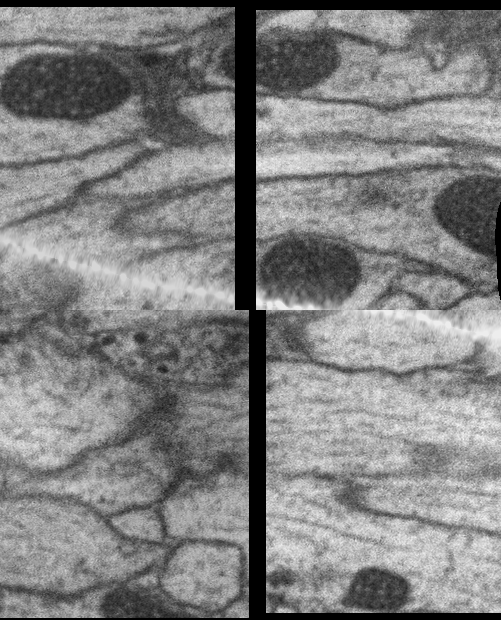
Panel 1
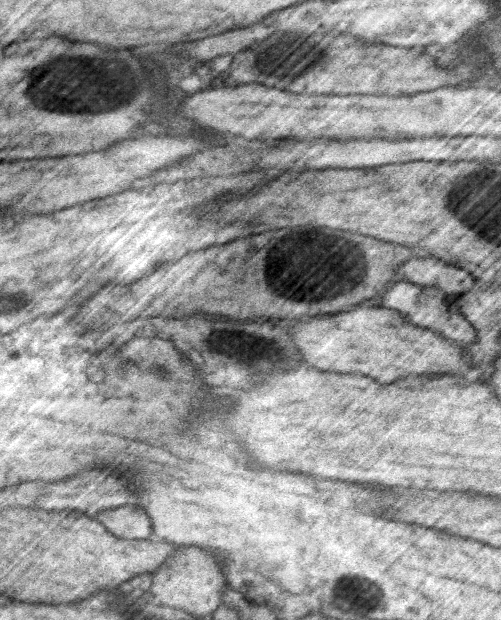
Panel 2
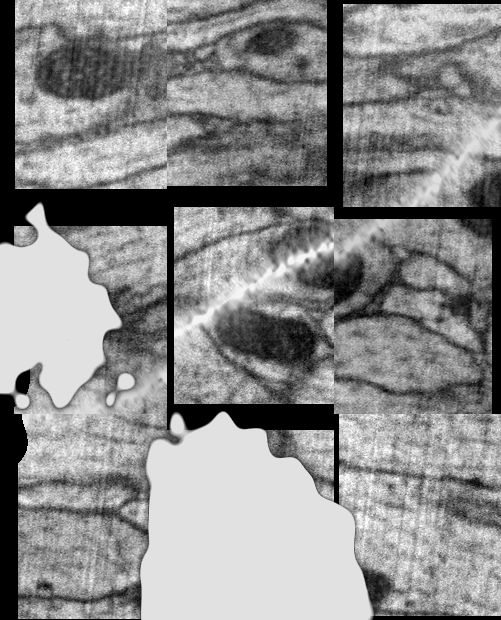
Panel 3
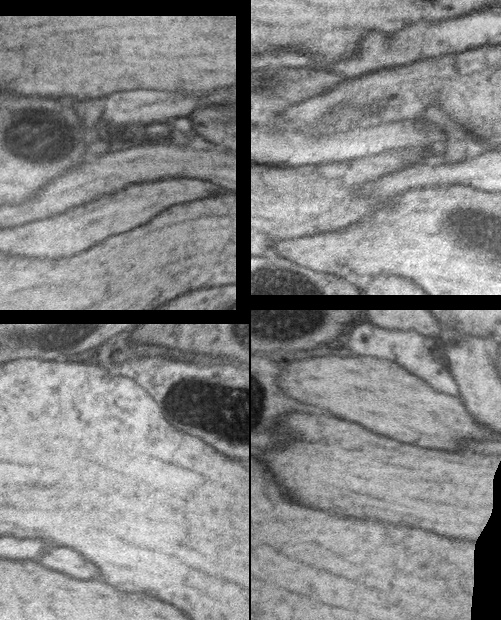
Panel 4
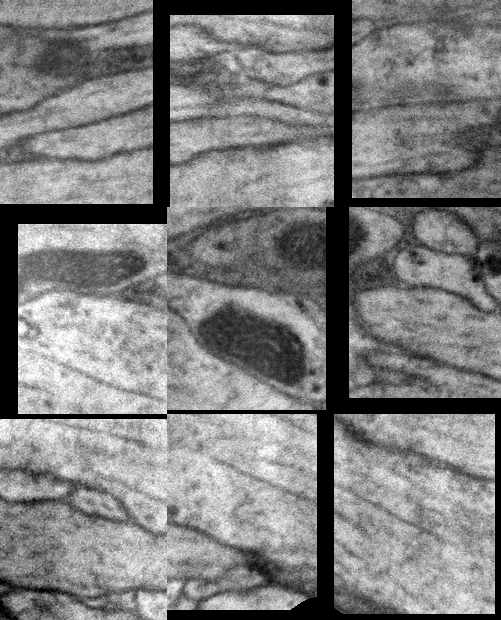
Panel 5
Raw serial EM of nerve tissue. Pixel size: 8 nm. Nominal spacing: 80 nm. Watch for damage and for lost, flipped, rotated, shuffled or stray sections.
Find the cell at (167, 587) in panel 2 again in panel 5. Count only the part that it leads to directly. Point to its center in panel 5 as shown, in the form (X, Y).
(162, 609)

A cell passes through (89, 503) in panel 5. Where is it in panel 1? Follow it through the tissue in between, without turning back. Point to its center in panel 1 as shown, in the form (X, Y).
(142, 525)

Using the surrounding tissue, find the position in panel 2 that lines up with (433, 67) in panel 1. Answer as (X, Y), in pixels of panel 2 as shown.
(438, 60)

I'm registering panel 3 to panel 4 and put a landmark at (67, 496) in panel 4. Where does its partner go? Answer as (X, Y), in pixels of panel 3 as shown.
(131, 445)

